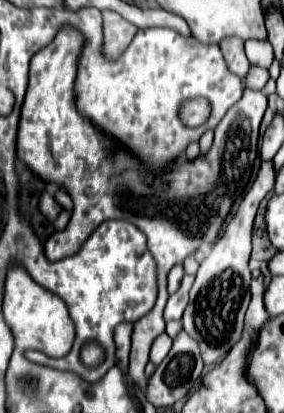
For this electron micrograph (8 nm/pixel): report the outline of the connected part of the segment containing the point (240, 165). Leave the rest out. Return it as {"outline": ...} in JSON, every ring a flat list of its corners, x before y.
{"outline":[[64,28,56,34,54,42,50,42,32,58,30,84,22,104,16,136,16,156,32,174,44,182,54,182,74,200,74,212,66,230,55,232,44,243,48,260,62,260,76,254,84,240,88,240,88,236,104,220,122,218,146,234,148,250,156,262,158,300,146,316,134,322,130,350,130,378,144,388,148,382,144,376,144,366,148,362,150,346,156,336,164,332,162,312,168,300,166,274,174,264,180,264,186,256,194,254,200,244,216,240,232,202,240,196,242,188,246,188,250,180,256,160,258,128,268,98,262,90,244,86,240,102,236,102,216,126,210,152,200,156,192,166,188,162,180,162,172,172,168,172,168,182,164,182,164,186,144,186,144,178,140,178,138,172,140,166,136,166,136,160,130,160,128,150,124,150,124,146,116,144,112,138,100,134,74,108,74,78,80,48,82,36,76,30]]}

